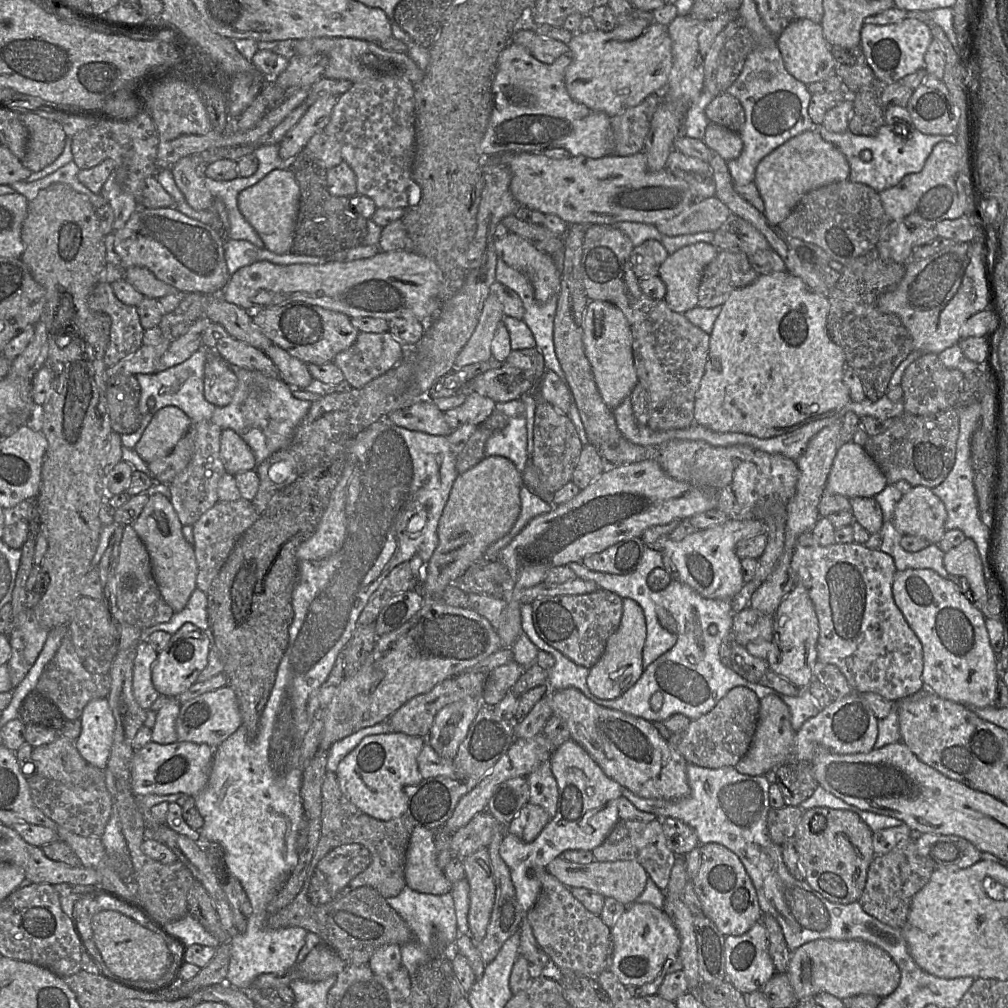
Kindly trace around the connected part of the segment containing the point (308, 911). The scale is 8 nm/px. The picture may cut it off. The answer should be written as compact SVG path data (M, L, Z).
M329 771L321 795L321 833L303 887L288 906L268 916L266 926L270 929L301 927L320 936L329 910L349 892L368 886L388 899L398 896L406 886L406 852L414 828L407 818L381 821L366 815L345 797L336 774Z

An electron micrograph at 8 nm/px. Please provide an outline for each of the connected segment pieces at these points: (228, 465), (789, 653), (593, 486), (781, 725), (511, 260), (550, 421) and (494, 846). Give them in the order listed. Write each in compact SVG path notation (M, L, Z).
M232 429L221 432L220 458L225 471L233 476L256 468L256 459L249 445Z
M796 583L773 614L771 649L766 658L769 669L798 688L807 688L814 679L813 667L818 660L818 636L819 624L814 605L806 588Z
M644 460L620 466L608 466L591 484L570 501L554 505L548 513L531 519L527 525L499 552L497 561L505 565L510 577L515 581L514 589L504 590L506 606L501 615L497 634L502 648L511 648L522 631L520 598L522 591L545 581L549 569L582 562L591 554L630 538L641 538L644 531L652 526L668 524L674 520L690 517L709 510L716 510L716 501L699 489L670 477L655 460Z
M777 696L760 699L757 727L752 743L744 757L734 766L741 774L764 776L787 762L792 755L796 731L792 728L789 707Z
M508 232L502 238L495 238L494 247L498 257L512 268L525 273L534 289L534 297L537 301L544 303L548 301L560 289L560 270L554 258L541 250L538 250L525 238Z
M538 401L535 408L533 451L530 462L537 468L543 485L550 492L554 493L572 481L582 447L577 430L569 417L558 412L548 402Z
M505 827L502 830L496 832L487 847L496 888L495 901L491 911L490 920L487 925L485 937L482 941L475 941L474 939L472 939L472 942L478 949L481 959L485 965L494 960L494 958L499 953L502 945L508 938L510 938L515 933L518 933L522 919L527 914L516 899L516 891L511 880L509 867L499 853L500 844L505 833Z

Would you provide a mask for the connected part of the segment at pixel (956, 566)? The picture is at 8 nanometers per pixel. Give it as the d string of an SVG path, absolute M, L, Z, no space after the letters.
M970 538L944 553L943 564L951 575L963 578L969 588L971 598L979 603L987 601L986 580L979 552Z

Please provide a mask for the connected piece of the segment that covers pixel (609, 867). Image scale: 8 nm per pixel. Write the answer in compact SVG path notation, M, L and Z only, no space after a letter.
M562 857L553 859L546 867L547 871L568 888L586 888L606 897L612 897L628 906L636 902L644 891L649 875L635 861L622 860L614 862L599 862L594 860L589 864L578 864Z

